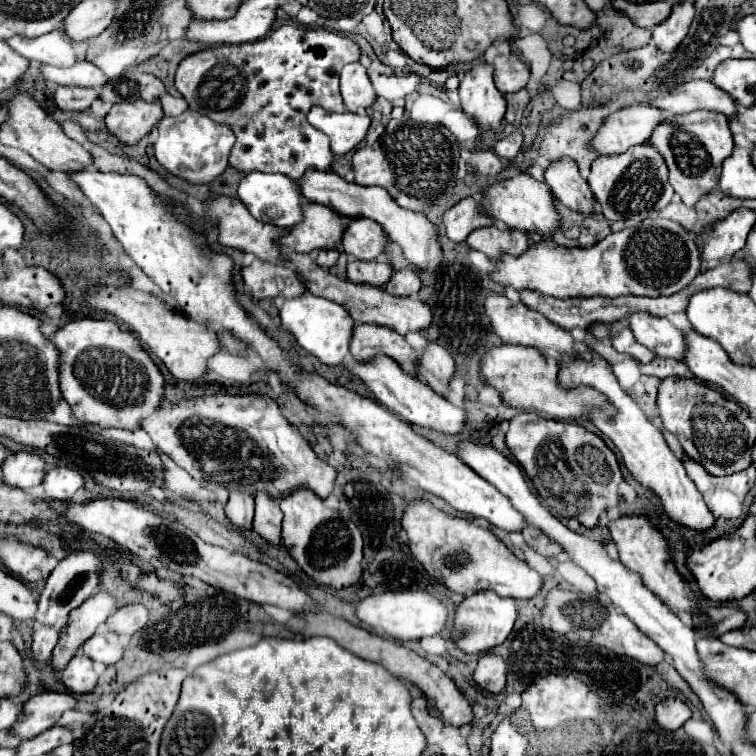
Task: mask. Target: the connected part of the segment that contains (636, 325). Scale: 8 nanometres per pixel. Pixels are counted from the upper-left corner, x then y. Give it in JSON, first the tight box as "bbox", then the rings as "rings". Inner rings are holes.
{"bbox":[627,312,683,358],"rings":[[[633,312],[627,316],[629,330],[635,340],[653,350],[661,358],[683,358],[683,332],[677,330],[667,318],[649,312]]]}

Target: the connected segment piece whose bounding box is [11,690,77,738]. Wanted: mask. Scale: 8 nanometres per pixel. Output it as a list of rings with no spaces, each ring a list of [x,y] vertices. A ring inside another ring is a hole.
[[[45,690],[23,704],[23,718],[15,724],[11,734],[21,738],[37,736],[57,724],[65,710],[73,710],[77,704],[71,692],[53,692]]]

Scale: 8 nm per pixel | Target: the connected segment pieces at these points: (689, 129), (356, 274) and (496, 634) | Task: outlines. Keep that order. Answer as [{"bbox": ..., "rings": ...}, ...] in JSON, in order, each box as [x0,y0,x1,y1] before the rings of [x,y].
[{"bbox":[647,110,733,206],"rings":[[[695,110],[661,122],[649,136],[647,144],[659,150],[663,156],[669,168],[669,184],[687,206],[693,206],[701,196],[717,188],[721,164],[733,152],[733,136],[727,124],[727,116],[707,110]]]},{"bbox":[347,260,393,288],"rings":[[[355,260],[355,262],[347,264],[347,278],[351,282],[367,282],[367,284],[375,284],[381,288],[383,284],[389,282],[391,274],[393,274],[393,266],[387,260],[383,260],[383,262]]]},{"bbox":[453,592,517,654],"rings":[[[475,592],[467,596],[457,612],[455,612],[455,622],[453,622],[453,642],[457,644],[459,650],[467,654],[485,654],[487,650],[499,646],[505,642],[509,636],[513,624],[517,618],[517,604],[515,600],[509,598],[499,598],[495,592]]]}]

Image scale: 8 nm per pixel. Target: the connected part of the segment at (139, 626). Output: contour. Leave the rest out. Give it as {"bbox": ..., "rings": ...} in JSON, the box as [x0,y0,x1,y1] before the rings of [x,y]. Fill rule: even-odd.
{"bbox":[109,602,149,636],"rings":[[[133,602],[133,604],[127,604],[123,608],[119,608],[109,620],[109,628],[119,632],[119,634],[125,634],[125,636],[133,636],[135,632],[143,630],[149,622],[149,608],[141,602]]]}

